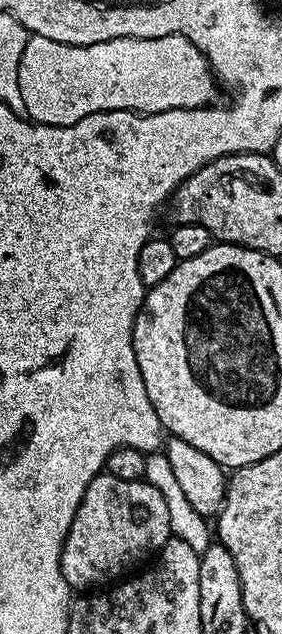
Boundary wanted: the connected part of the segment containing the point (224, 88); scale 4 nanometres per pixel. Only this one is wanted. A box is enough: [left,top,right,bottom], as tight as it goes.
[16,24,245,127]

